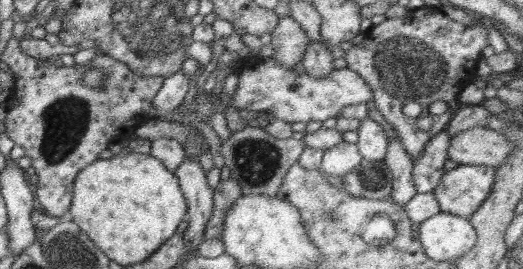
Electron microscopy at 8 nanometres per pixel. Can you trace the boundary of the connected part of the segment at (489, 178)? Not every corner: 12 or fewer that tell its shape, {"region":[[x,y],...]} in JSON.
{"region":[[458,165],[432,193],[469,219],[489,195],[495,167]]}

